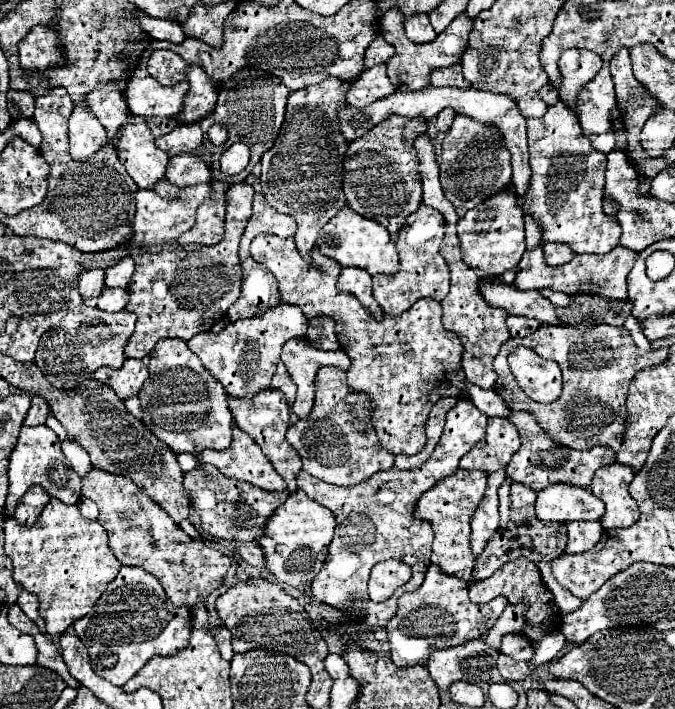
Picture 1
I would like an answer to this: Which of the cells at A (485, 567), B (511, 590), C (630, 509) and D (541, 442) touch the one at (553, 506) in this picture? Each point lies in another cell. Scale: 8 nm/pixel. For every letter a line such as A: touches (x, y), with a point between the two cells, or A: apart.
A: touches (542, 518)
B: apart
C: touches (600, 499)
D: touches (563, 484)

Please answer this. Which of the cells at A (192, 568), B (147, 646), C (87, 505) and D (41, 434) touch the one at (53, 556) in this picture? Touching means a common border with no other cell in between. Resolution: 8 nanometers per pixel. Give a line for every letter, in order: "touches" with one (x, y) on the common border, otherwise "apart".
A: touches (108, 542)
B: touches (99, 596)
C: touches (83, 515)
D: touches (63, 501)

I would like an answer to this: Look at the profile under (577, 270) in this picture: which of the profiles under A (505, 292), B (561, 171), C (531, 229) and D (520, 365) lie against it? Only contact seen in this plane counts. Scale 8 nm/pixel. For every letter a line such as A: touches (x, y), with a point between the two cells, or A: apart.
A: touches (524, 290)
B: touches (597, 253)
C: touches (533, 247)
D: apart

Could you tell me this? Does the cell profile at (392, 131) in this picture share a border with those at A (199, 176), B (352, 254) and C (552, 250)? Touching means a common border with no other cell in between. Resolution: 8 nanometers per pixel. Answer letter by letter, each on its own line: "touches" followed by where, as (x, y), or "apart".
A: apart
B: touches (356, 212)
C: apart

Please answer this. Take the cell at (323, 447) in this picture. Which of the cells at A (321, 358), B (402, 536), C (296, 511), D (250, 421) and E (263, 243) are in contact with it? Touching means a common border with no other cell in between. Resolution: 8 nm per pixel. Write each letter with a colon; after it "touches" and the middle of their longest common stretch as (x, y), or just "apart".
A: touches (315, 386)
B: touches (343, 485)
C: apart
D: touches (294, 447)
E: touches (369, 414)

